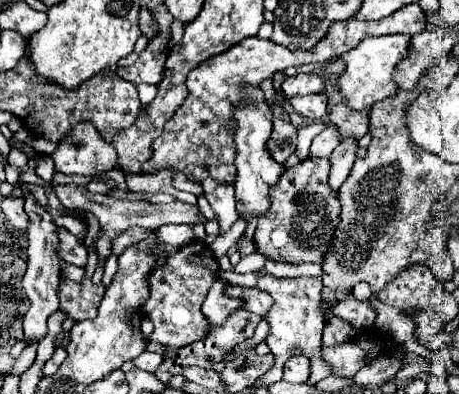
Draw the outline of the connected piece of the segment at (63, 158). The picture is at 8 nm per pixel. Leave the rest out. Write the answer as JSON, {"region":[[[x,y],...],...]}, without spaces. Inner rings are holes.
{"region":[[[81,123],[71,131],[71,137],[57,143],[57,151],[51,155],[55,161],[55,169],[59,173],[77,173],[77,175],[93,175],[99,177],[103,171],[113,169],[117,165],[117,151],[111,141],[105,141],[103,135],[91,123]]]}

